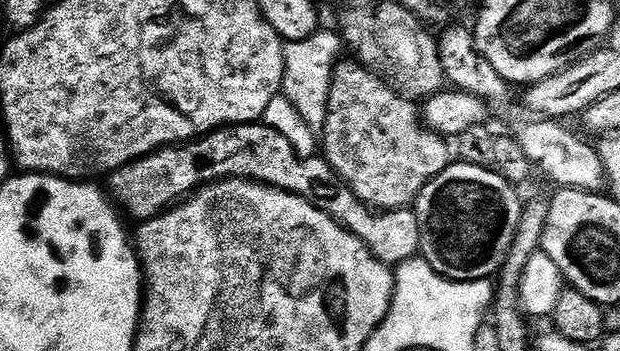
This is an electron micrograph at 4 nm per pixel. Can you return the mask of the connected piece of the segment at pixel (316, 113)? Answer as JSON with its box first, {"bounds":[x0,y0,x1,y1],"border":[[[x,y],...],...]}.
{"bounds":[282,30,342,129],"border":[[[318,30],[303,41],[290,42],[284,47],[282,91],[284,97],[293,102],[308,127],[322,129],[326,125],[328,96],[341,48],[342,37],[324,30]]]}

